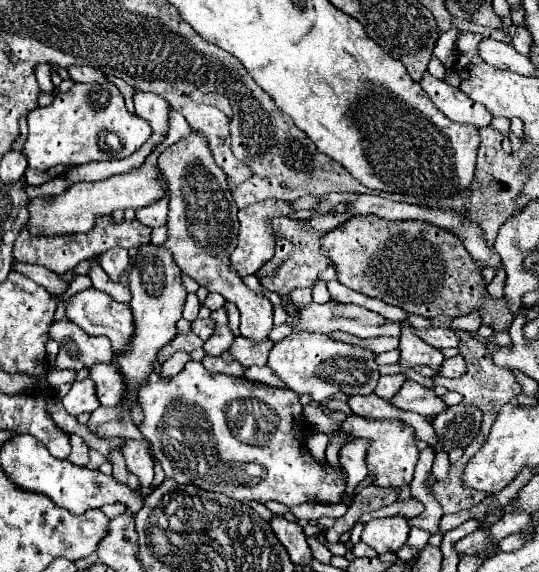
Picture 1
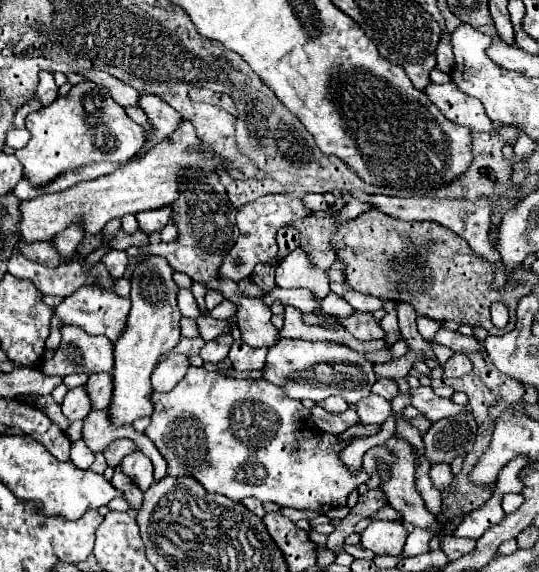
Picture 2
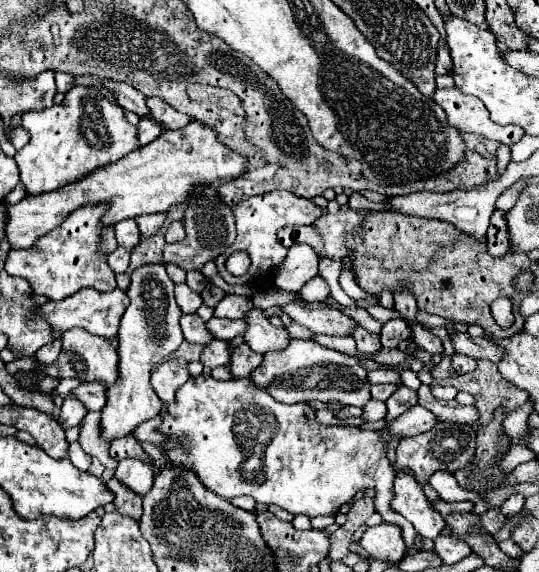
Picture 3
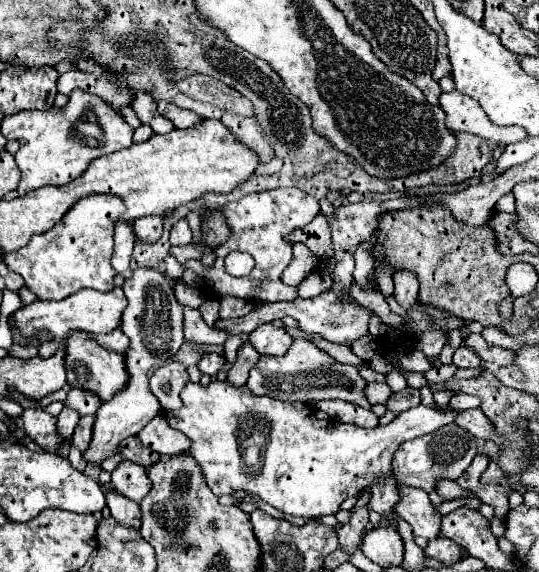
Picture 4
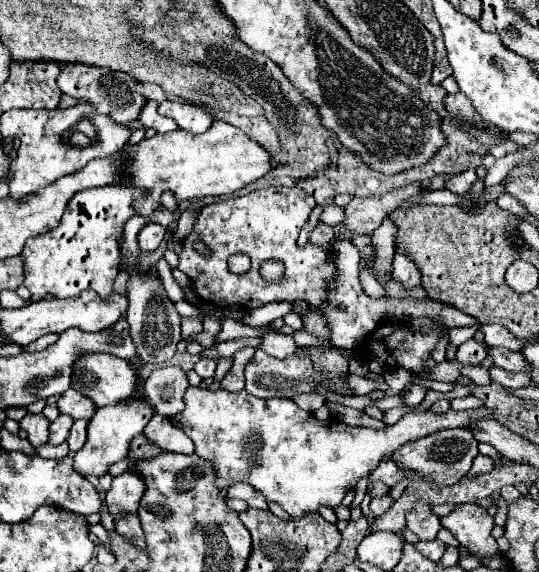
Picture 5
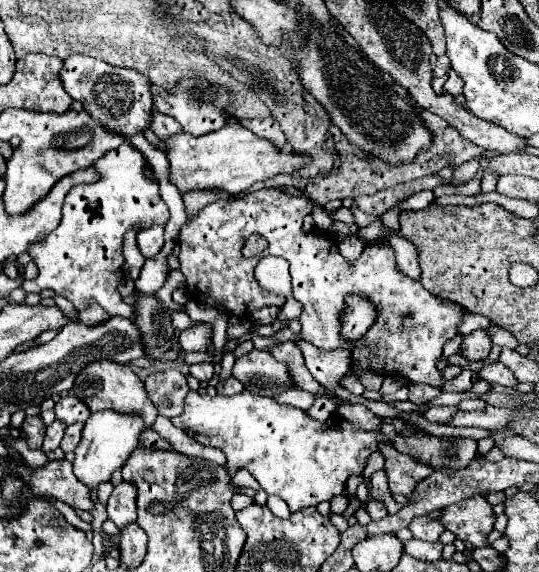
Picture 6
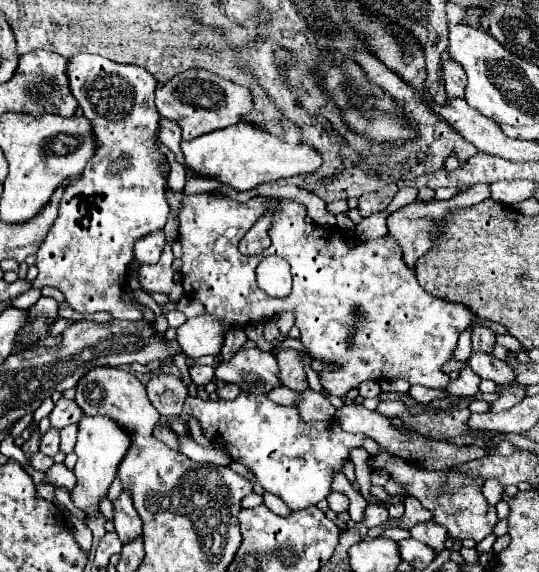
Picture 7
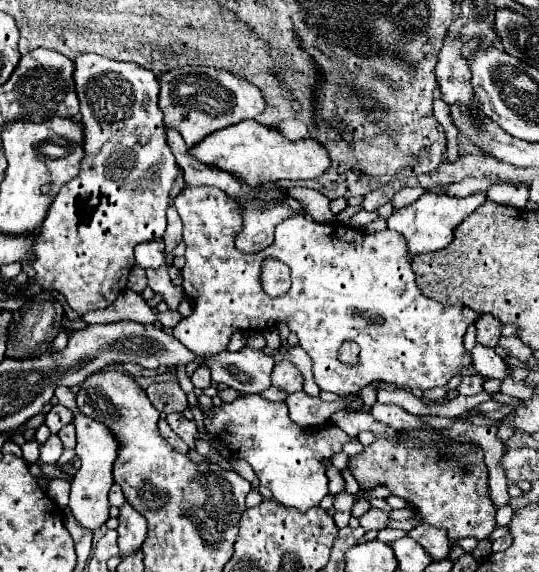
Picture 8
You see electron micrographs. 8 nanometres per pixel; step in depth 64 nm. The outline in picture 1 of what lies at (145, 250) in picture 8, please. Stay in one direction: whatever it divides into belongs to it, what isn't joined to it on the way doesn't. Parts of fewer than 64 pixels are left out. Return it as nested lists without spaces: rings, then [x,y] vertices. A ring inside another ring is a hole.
[[[164,196],[164,200],[158,200],[156,204],[150,204],[148,208],[136,210],[136,220],[146,224],[148,228],[166,226],[166,218],[168,218],[168,198],[166,196]]]

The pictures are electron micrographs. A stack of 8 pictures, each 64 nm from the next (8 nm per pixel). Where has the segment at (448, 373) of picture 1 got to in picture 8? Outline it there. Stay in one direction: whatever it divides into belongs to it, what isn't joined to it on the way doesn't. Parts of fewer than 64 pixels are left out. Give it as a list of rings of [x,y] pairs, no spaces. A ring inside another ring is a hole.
[[[482,314],[476,320],[476,330],[478,330],[476,340],[480,344],[484,344],[484,346],[496,346],[498,344],[498,338],[500,338],[502,322],[496,316],[492,316],[492,314]]]

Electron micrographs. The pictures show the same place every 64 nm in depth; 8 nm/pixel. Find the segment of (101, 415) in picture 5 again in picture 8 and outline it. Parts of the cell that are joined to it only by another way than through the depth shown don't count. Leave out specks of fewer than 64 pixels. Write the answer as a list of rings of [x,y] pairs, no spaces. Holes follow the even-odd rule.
[[[58,386],[54,390],[54,396],[60,400],[62,406],[66,406],[72,414],[74,414],[74,426],[76,426],[76,436],[78,436],[78,444],[76,444],[76,454],[80,458],[80,468],[72,480],[72,490],[70,490],[70,510],[72,516],[76,518],[76,522],[94,532],[98,530],[102,524],[106,524],[106,520],[110,518],[110,502],[108,502],[108,492],[114,484],[112,480],[112,464],[116,460],[116,452],[118,452],[118,444],[114,442],[114,436],[108,432],[108,428],[96,420],[92,420],[90,416],[84,416],[78,406],[76,406],[76,394],[72,394],[70,388],[66,386]]]

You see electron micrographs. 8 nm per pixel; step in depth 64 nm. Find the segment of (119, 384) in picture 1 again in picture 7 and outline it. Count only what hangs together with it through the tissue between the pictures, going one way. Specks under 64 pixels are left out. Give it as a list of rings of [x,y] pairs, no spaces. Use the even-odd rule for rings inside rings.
[[[60,398],[56,404],[54,404],[54,410],[50,412],[50,426],[52,428],[64,428],[68,424],[76,424],[80,420],[82,412],[80,408],[76,406],[74,400],[68,400],[68,398]]]

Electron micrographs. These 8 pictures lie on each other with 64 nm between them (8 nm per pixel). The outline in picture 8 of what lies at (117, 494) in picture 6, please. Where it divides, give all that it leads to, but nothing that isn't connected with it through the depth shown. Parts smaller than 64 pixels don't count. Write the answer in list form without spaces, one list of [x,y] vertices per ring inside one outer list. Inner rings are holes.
[[[128,502],[120,506],[120,526],[118,526],[118,546],[120,546],[120,556],[132,556],[136,554],[146,536],[148,536],[148,524],[142,514],[138,514]]]

